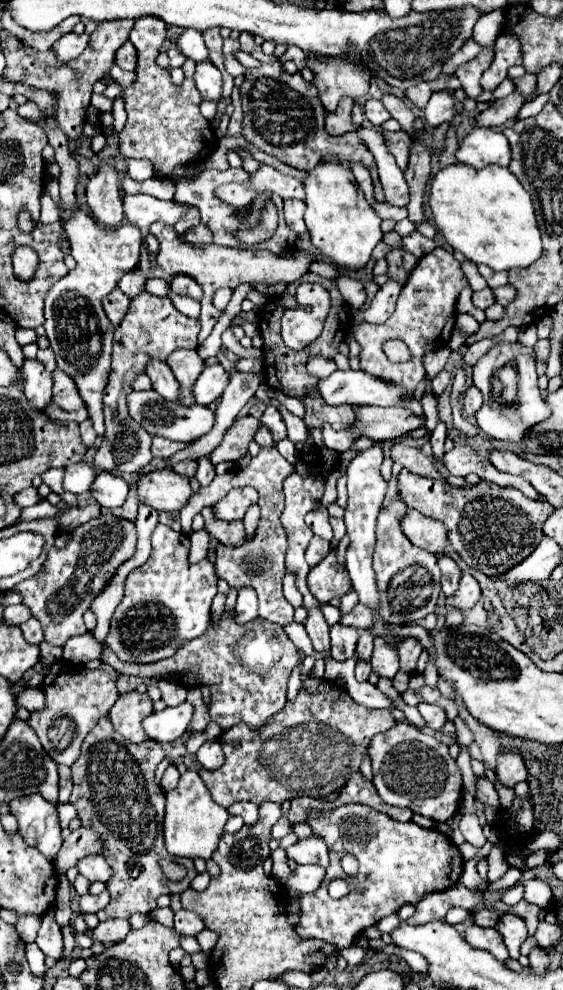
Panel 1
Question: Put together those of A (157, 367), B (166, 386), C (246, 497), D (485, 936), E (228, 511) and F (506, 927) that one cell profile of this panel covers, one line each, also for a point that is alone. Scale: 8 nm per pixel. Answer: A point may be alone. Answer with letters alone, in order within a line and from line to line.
A B
C E
D
F

